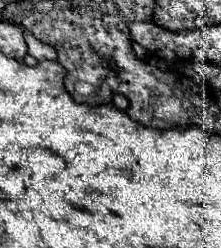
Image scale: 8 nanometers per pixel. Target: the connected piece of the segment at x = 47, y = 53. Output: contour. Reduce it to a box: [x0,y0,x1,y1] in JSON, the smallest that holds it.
[25,33,57,61]

